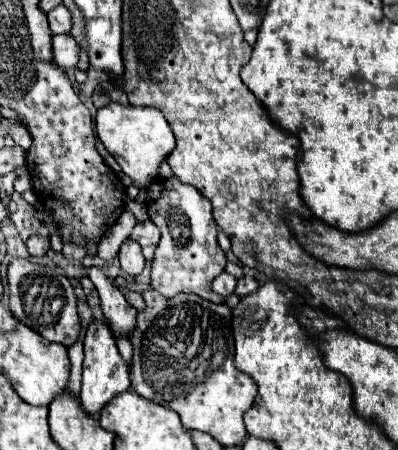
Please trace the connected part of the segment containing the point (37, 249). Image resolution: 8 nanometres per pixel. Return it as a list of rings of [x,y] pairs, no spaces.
[[[42,224],[42,228],[34,236],[28,238],[26,246],[28,246],[30,256],[44,256],[50,250],[50,234],[48,234],[48,228]]]

